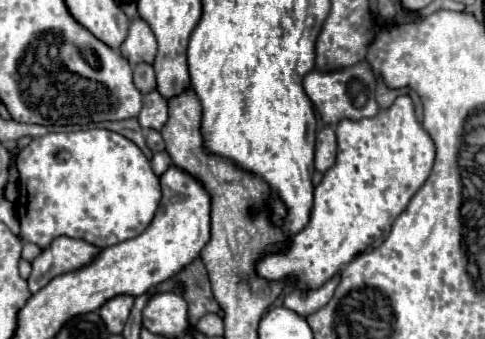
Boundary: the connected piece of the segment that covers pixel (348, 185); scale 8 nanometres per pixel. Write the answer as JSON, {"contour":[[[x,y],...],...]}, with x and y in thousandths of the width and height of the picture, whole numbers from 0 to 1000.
{"contour":[[[823,280],[806,316],[781,322],[765,351],[707,351],[691,392],[699,428],[695,481],[649,552],[641,646],[625,681],[596,705],[592,740],[555,746],[530,776],[530,805],[546,823],[596,823],[633,853],[662,847],[732,752],[794,711],[819,634],[889,510],[897,428],[860,363],[843,280]]]}

